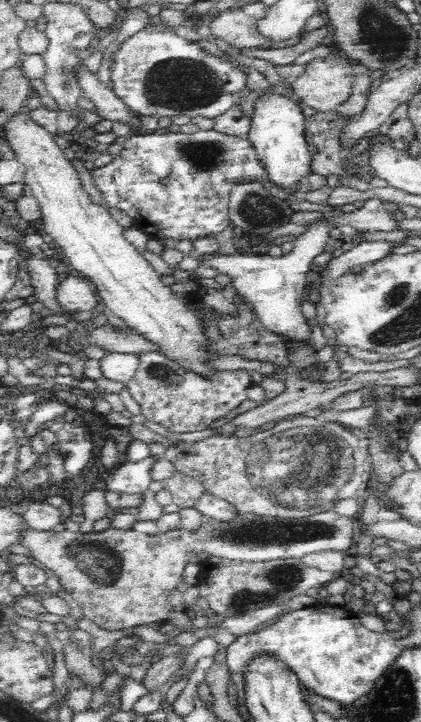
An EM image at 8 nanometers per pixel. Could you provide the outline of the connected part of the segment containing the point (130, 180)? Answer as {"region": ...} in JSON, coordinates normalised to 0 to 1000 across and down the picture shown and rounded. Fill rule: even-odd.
{"region":[[[328,179],[314,181],[290,193],[290,198],[295,199],[295,205],[257,227],[242,231],[223,231],[214,237],[214,241],[221,247],[221,255],[242,267],[252,283],[299,295],[304,301],[318,305],[318,313],[352,324],[354,330],[409,328],[409,331],[423,332],[442,330],[456,332],[463,330],[485,330],[485,327],[518,327],[523,321],[532,321],[532,319],[542,319],[551,313],[551,306],[544,302],[544,278],[553,260],[570,258],[570,255],[589,255],[589,252],[610,252],[613,255],[627,255],[627,258],[637,258],[637,255],[651,258],[651,251],[641,248],[641,240],[637,240],[637,231],[618,223],[608,205],[587,190],[549,188],[515,183],[513,180],[470,180],[470,183],[456,183],[456,186],[437,186],[437,183],[401,183],[399,180],[342,183]]]}

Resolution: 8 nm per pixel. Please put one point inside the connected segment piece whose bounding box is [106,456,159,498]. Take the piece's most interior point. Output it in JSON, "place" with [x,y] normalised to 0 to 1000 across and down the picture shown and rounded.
{"place":[318,663]}

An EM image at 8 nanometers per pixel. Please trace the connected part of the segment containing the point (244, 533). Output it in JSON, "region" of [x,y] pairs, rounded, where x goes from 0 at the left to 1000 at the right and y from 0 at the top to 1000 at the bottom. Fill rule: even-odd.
{"region":[[[791,705],[713,717],[620,716],[608,711],[563,708],[558,716],[544,722],[482,713],[470,734],[442,734],[432,730],[366,741],[271,730],[238,737],[219,735],[211,740],[197,740],[183,731],[181,735],[154,733],[140,737],[126,734],[100,737],[57,730],[43,753],[67,759],[105,789],[114,788],[138,799],[147,814],[188,835],[200,856],[266,875],[333,866],[373,867],[401,859],[423,859],[409,856],[418,843],[404,838],[401,824],[432,806],[437,792],[461,767],[572,778],[634,778],[660,773],[717,774],[732,767],[765,762],[829,766],[836,763],[841,730],[848,724],[850,717],[827,717]]]}

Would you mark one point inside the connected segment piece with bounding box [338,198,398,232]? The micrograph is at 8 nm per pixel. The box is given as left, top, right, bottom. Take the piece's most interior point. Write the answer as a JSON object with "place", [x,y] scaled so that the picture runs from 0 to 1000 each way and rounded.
{"place":[884,299]}

